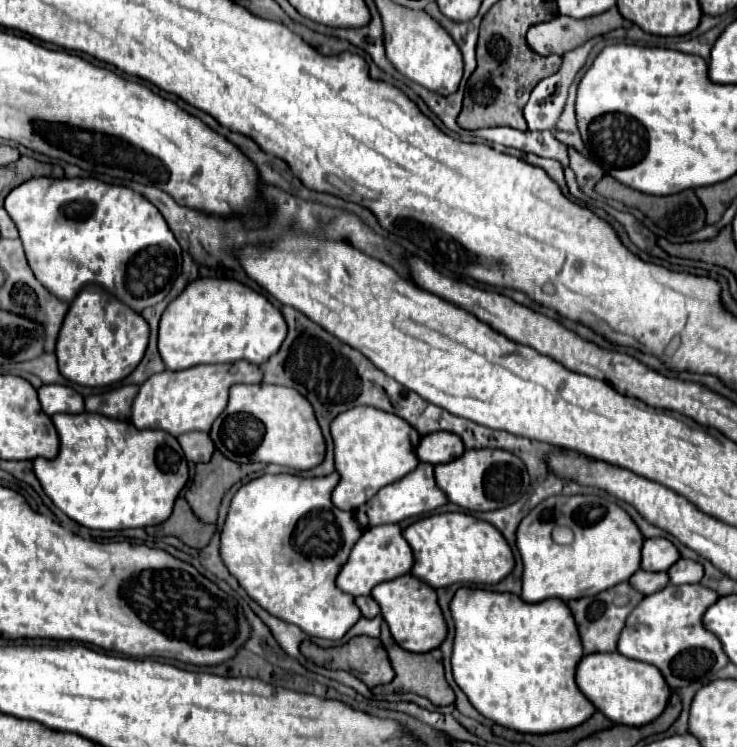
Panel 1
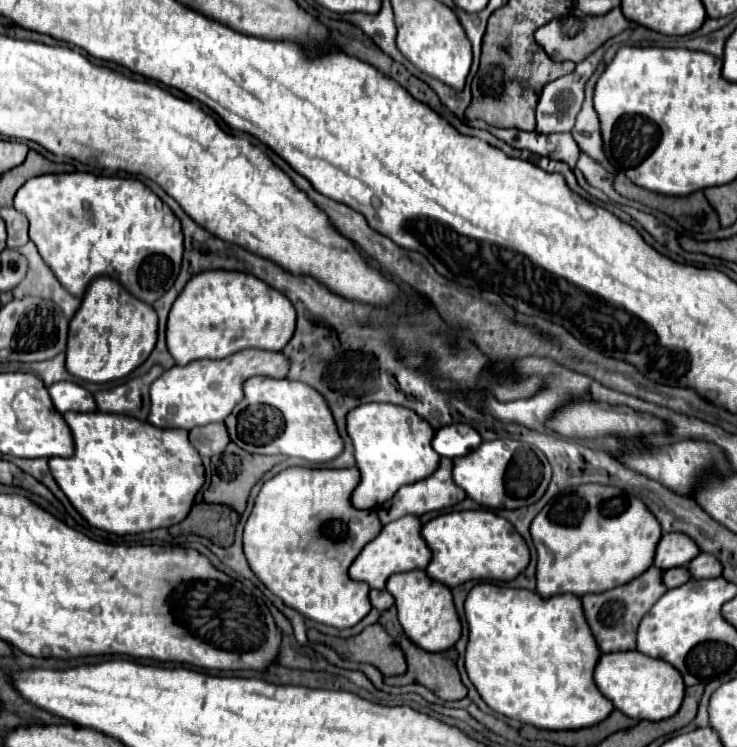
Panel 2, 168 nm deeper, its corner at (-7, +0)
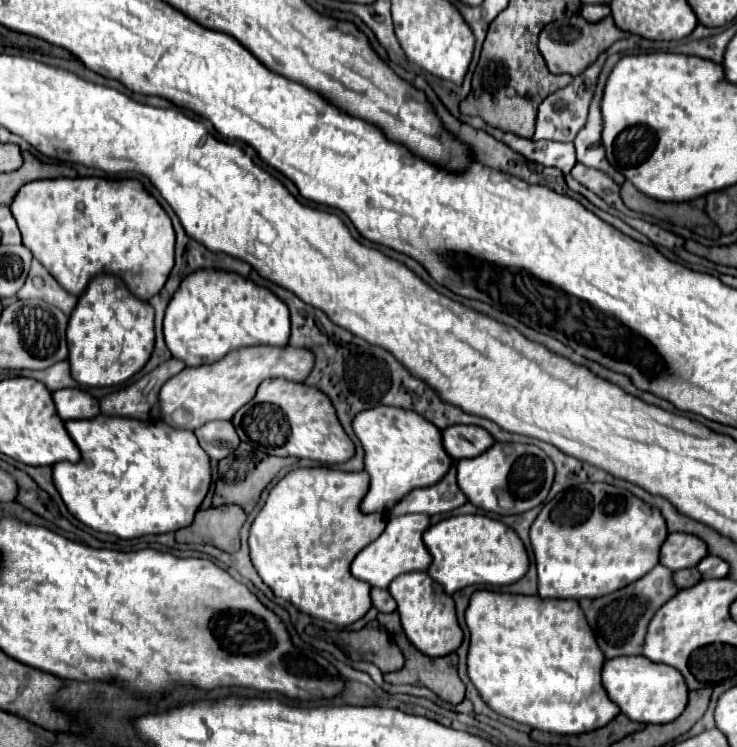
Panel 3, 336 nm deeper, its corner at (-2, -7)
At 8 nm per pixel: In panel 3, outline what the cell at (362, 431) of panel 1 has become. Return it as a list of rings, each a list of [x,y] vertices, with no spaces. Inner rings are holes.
[[[373,407],[367,411],[361,411],[353,419],[353,431],[357,439],[363,445],[365,451],[365,471],[369,473],[369,491],[361,501],[361,513],[385,513],[389,511],[399,499],[403,499],[411,489],[417,487],[427,487],[439,481],[447,469],[451,467],[451,459],[447,453],[443,453],[443,443],[441,443],[441,431],[435,429],[429,421],[425,421],[421,415],[415,415],[413,411],[405,411],[399,407]]]

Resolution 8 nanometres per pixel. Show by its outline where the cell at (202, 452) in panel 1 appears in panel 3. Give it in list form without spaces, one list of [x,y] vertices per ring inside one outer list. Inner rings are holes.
[[[211,421],[195,429],[195,435],[201,449],[213,461],[227,457],[239,445],[239,437],[235,437],[235,429],[231,429],[231,421]]]

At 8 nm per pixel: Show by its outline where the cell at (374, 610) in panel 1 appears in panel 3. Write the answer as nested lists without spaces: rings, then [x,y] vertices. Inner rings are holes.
[[[371,589],[371,601],[373,601],[373,607],[381,613],[391,613],[397,607],[395,599],[391,599],[389,593],[383,589]]]

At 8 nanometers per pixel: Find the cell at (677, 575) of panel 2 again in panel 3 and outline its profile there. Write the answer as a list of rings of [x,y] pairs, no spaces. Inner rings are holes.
[[[683,569],[683,571],[673,573],[673,585],[675,585],[677,589],[691,587],[691,585],[695,585],[699,579],[701,579],[701,577],[699,577],[699,571],[695,571],[695,569]]]

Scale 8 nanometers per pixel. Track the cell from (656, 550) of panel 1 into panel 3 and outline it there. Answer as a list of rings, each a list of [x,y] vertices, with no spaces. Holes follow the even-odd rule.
[[[669,533],[661,545],[659,563],[671,571],[695,567],[707,555],[707,545],[695,535],[687,533]]]

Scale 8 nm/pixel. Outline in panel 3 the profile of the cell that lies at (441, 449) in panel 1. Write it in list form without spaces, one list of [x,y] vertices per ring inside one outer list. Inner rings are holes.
[[[453,425],[443,431],[443,447],[455,461],[471,459],[493,445],[491,435],[475,425]]]

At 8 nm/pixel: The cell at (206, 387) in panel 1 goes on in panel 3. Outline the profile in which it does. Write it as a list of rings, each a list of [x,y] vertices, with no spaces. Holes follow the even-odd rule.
[[[251,347],[237,349],[217,361],[215,365],[199,365],[185,367],[179,375],[171,377],[159,391],[159,407],[161,421],[165,421],[173,429],[189,429],[195,431],[199,425],[217,419],[231,419],[239,407],[249,403],[263,379],[283,377],[287,381],[301,383],[311,371],[313,357],[307,349],[271,349],[271,347]]]

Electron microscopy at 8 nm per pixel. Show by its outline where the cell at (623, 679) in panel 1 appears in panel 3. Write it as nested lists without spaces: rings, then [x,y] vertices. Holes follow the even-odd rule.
[[[641,655],[617,657],[611,661],[605,661],[601,677],[609,699],[631,721],[655,723],[655,725],[669,723],[669,721],[675,721],[687,705],[687,685],[681,673],[677,669],[671,669],[669,665],[653,663]]]

